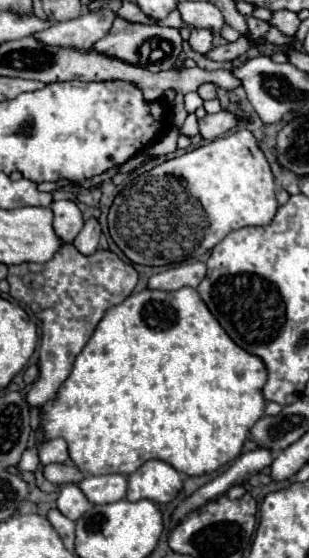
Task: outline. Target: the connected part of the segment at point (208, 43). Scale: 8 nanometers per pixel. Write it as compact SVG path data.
M192 29L192 35L190 35L188 43L198 53L208 53L208 51L214 49L214 37L206 29Z

